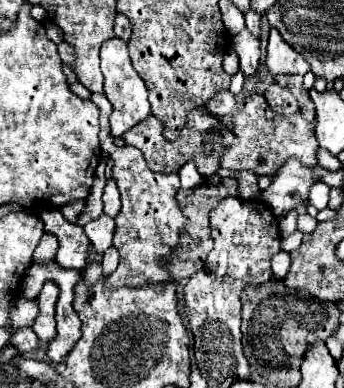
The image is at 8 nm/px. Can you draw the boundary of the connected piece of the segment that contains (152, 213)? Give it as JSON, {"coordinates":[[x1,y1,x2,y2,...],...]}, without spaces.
{"coordinates":[[93,93,89,97,99,107,99,139,101,149,107,153,107,157,113,159,113,179,117,181,119,193,121,193,121,211,115,217,115,237,113,245,117,247,121,261,119,267,107,277,105,287,107,289,119,289,119,287,139,287,143,283,161,285,165,279,169,279,169,271,163,265,163,257,167,257,177,243,179,231,183,229,183,213,179,211,179,205,175,203,175,193,179,189,179,175,174,173,153,173,143,159,143,153,135,147,115,147,113,137,109,133,109,115,111,115,111,103,103,93]]}

